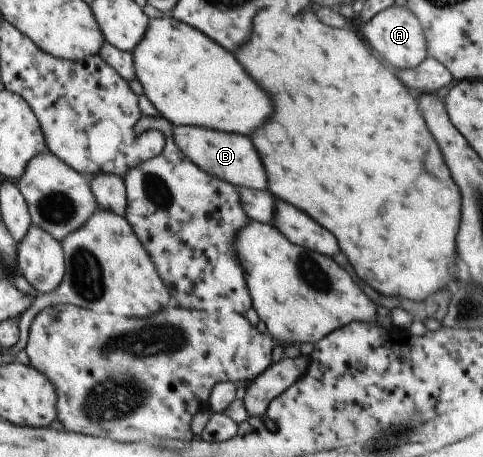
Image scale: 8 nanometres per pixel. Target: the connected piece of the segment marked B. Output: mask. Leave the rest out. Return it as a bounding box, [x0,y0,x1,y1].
[171,126,265,189]

